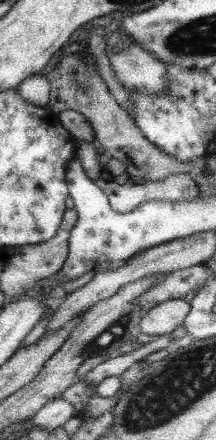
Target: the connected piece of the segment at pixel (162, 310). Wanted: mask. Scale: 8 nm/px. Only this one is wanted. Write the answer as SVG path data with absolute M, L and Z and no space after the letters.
M182 298L156 303L141 317L138 329L143 334L168 335L183 322L188 310L189 303Z

